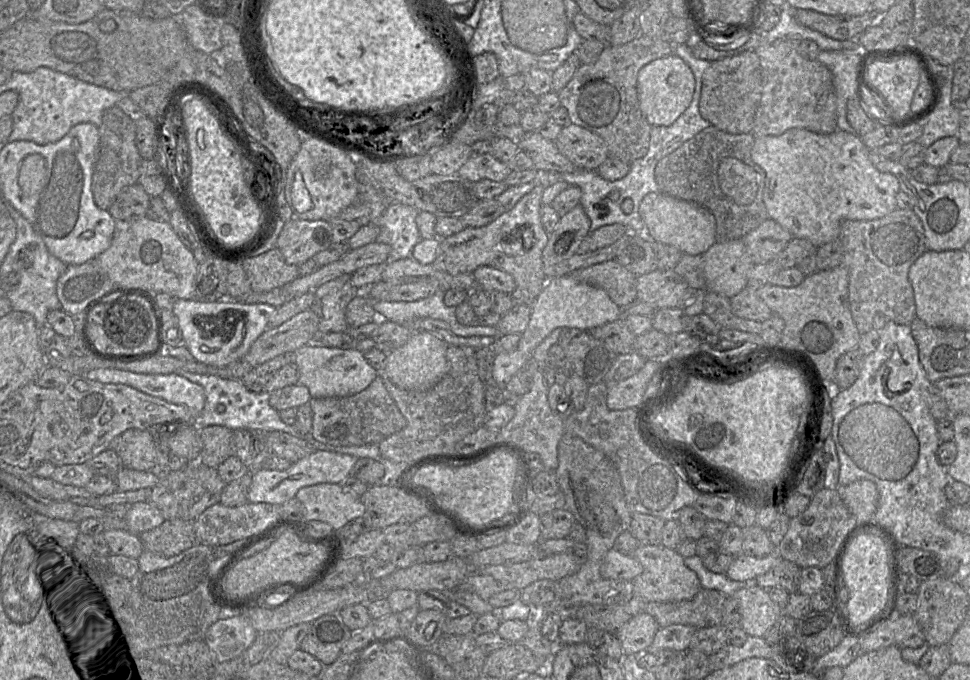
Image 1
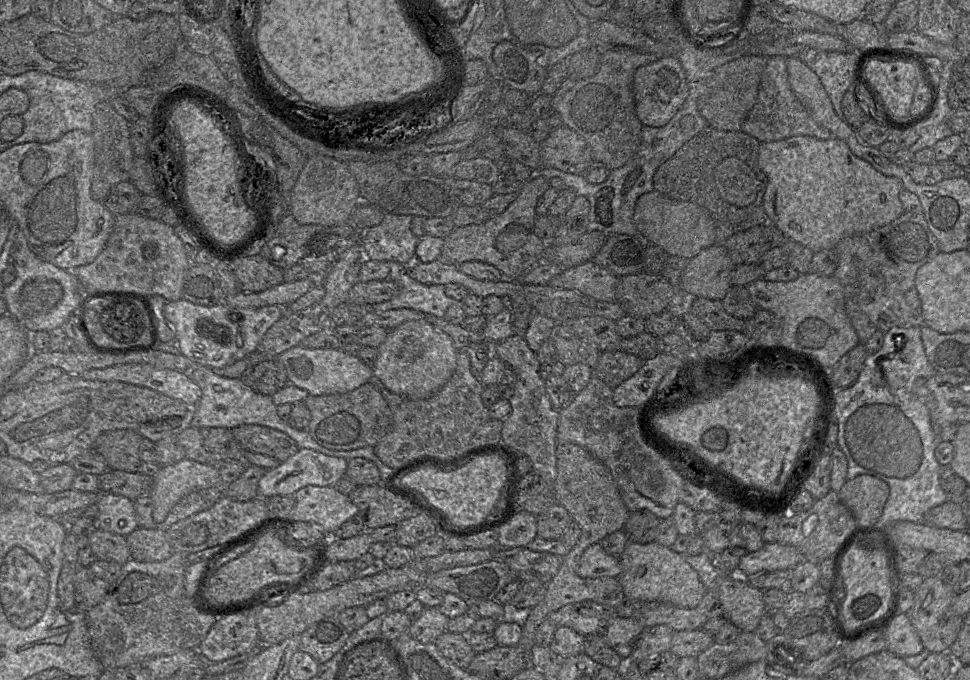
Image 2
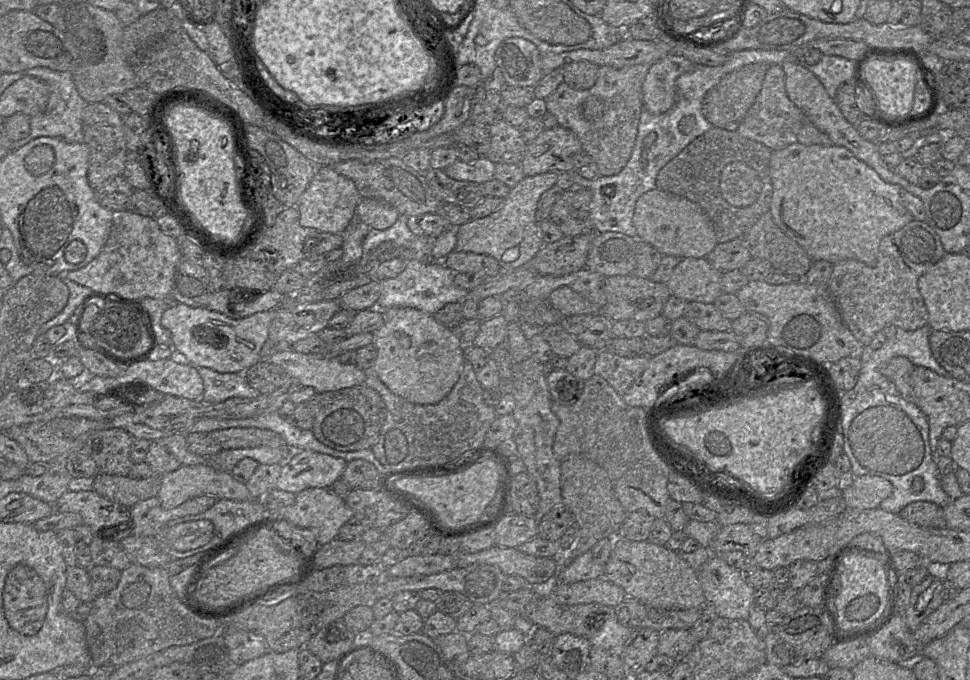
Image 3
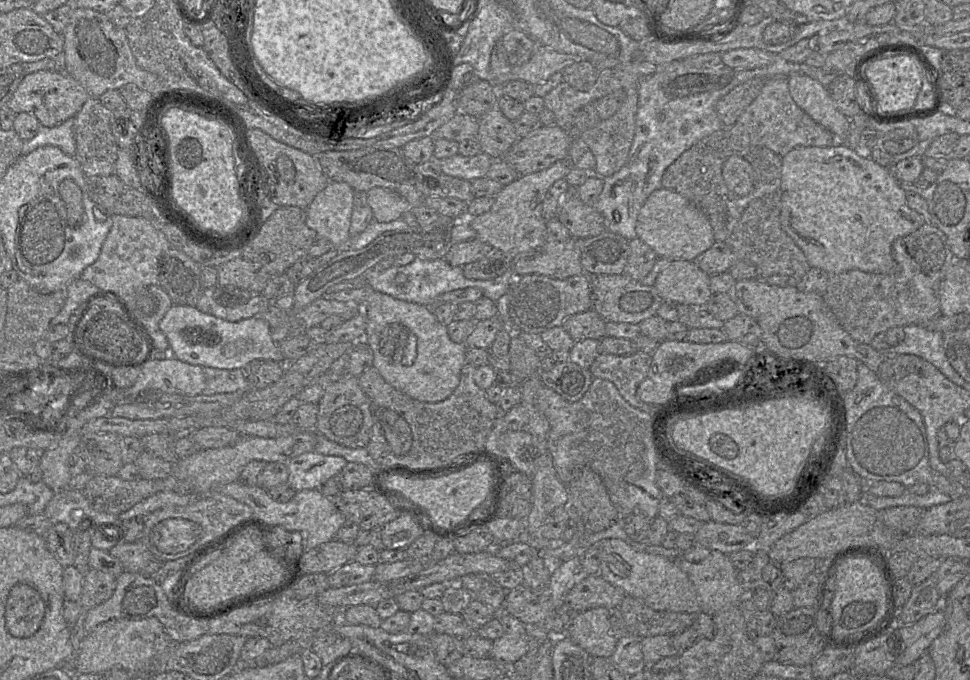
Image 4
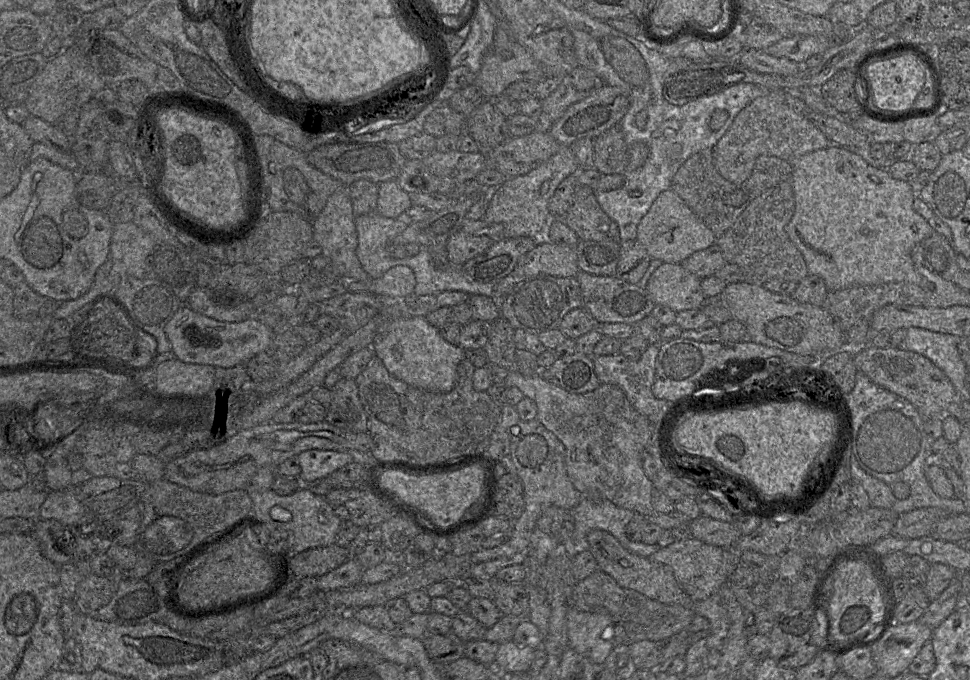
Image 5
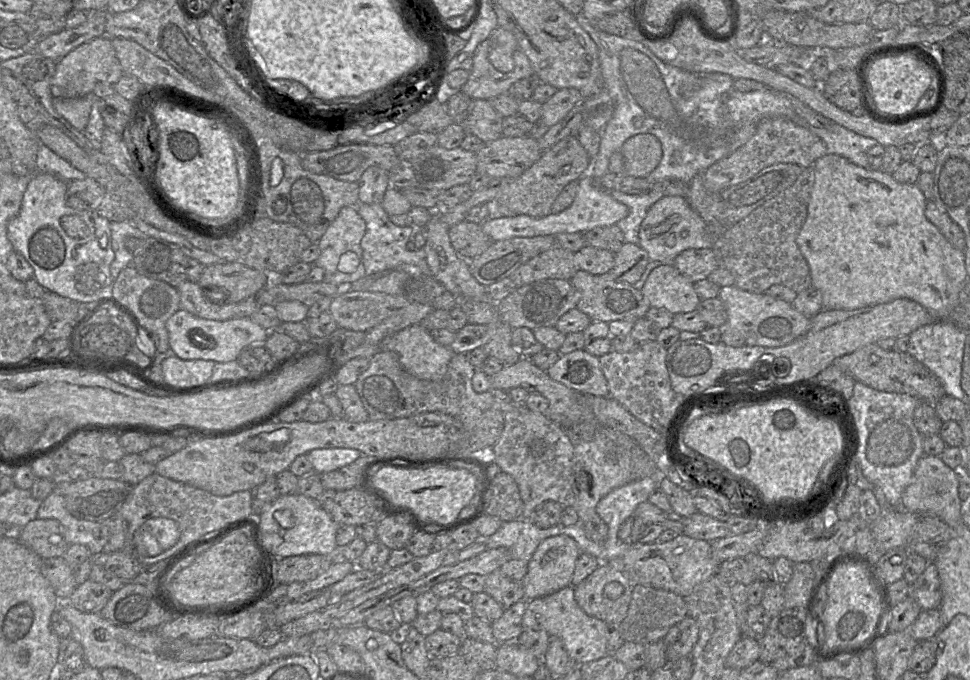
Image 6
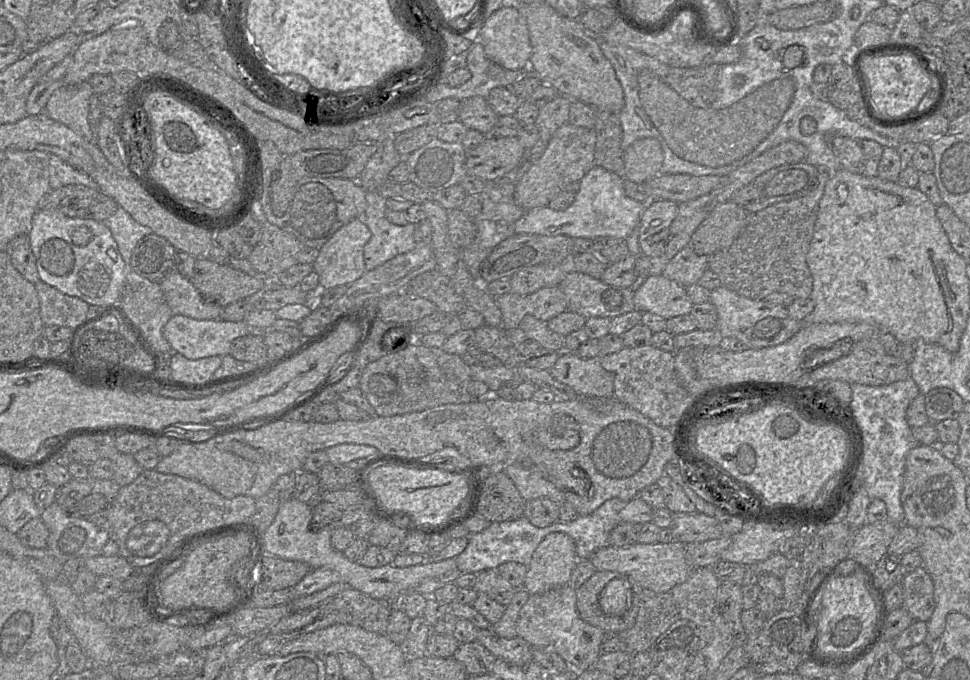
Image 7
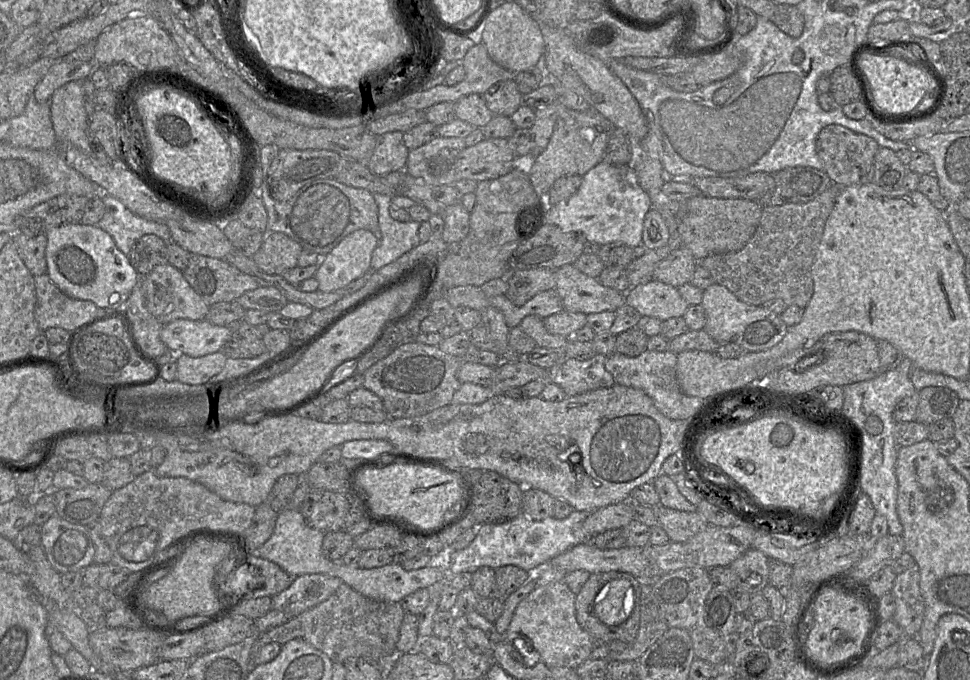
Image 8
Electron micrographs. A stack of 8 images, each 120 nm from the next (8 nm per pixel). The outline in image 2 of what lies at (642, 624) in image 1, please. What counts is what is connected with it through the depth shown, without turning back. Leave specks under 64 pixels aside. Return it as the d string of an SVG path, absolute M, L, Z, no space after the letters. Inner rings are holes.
M612 615L604 633L604 638L625 662L630 660L635 639L644 628L633 618Z

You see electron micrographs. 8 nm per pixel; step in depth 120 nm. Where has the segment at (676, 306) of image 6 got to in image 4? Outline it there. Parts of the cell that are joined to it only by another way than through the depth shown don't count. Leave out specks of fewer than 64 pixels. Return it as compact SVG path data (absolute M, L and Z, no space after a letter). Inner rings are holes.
M675 260L656 278L654 288L665 302L688 305L706 305L713 295L709 286L710 276L702 271L693 261Z

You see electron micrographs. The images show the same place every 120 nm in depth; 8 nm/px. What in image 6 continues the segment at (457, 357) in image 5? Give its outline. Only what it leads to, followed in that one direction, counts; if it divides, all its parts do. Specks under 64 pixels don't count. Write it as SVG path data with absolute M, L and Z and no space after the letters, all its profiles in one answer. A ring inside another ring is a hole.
M421 324L409 326L385 338L380 349L398 354L402 367L422 380L437 380L447 372L454 353L436 342Z

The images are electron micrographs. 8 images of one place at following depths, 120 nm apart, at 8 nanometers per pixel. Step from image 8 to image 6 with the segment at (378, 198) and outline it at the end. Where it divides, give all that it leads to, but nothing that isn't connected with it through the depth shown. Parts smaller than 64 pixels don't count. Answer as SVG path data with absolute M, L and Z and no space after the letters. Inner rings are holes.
M358 203L357 211L366 223L366 232L361 241L363 263L367 276L378 276L382 273L396 269L402 264L417 266L425 275L432 275L426 262L424 248L410 251L406 247L409 237L415 232L412 226L398 226L384 210L381 203Z

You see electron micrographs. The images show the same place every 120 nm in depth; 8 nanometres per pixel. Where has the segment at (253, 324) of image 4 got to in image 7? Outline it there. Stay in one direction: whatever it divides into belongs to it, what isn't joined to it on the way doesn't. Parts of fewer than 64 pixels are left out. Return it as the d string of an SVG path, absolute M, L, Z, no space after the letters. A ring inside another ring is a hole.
M173 314L163 327L163 336L169 342L172 352L178 352L187 359L227 355L233 340L251 332L252 329L245 321L231 322L220 318L197 320L179 314Z

